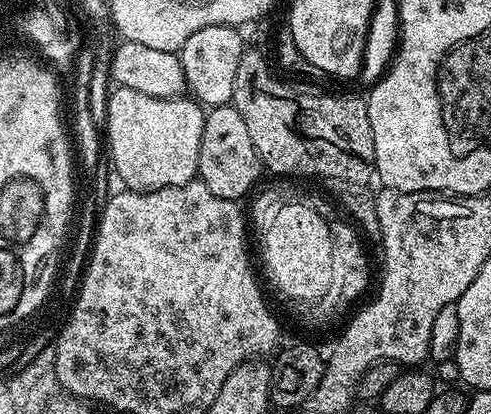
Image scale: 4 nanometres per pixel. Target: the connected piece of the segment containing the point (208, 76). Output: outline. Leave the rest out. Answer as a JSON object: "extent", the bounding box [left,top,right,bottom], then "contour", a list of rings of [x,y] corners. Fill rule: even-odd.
{"extent":[177,25,245,108],"contour":[[[209,25],[205,29],[197,29],[197,33],[193,33],[193,37],[189,37],[177,53],[185,73],[187,91],[204,108],[222,107],[231,103],[233,81],[237,81],[237,64],[241,62],[245,50],[239,33],[239,27]]]}

